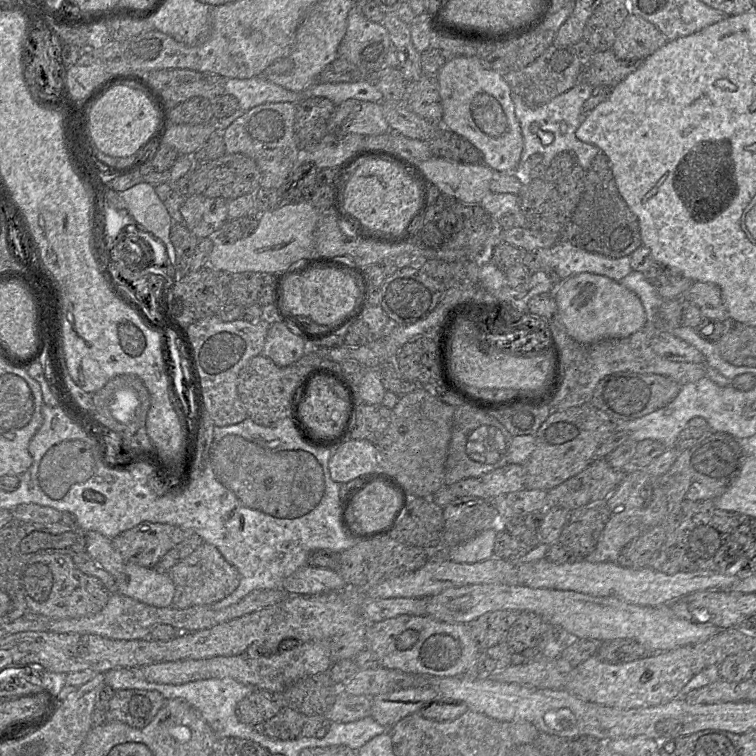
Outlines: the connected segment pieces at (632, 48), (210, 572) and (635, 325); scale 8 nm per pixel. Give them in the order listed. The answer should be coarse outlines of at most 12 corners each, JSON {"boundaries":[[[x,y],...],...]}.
{"boundaries":[[[630,14],[611,50],[646,59],[667,41],[655,25]],[[206,542],[174,565],[177,609],[233,593],[238,570]],[[594,273],[556,279],[553,298],[581,344],[626,338],[639,297]]]}

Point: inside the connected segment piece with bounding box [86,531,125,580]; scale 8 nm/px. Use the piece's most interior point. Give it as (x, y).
(99, 547)

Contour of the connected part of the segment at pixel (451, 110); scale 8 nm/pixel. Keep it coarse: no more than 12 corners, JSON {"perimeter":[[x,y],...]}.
{"perimeter":[[447,60],[440,125],[495,173],[518,171],[523,136],[503,73]]}

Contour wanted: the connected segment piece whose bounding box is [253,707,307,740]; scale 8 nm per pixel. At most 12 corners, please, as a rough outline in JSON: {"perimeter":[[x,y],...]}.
{"perimeter":[[284,707],[253,727],[273,739],[301,736],[304,717]]}

